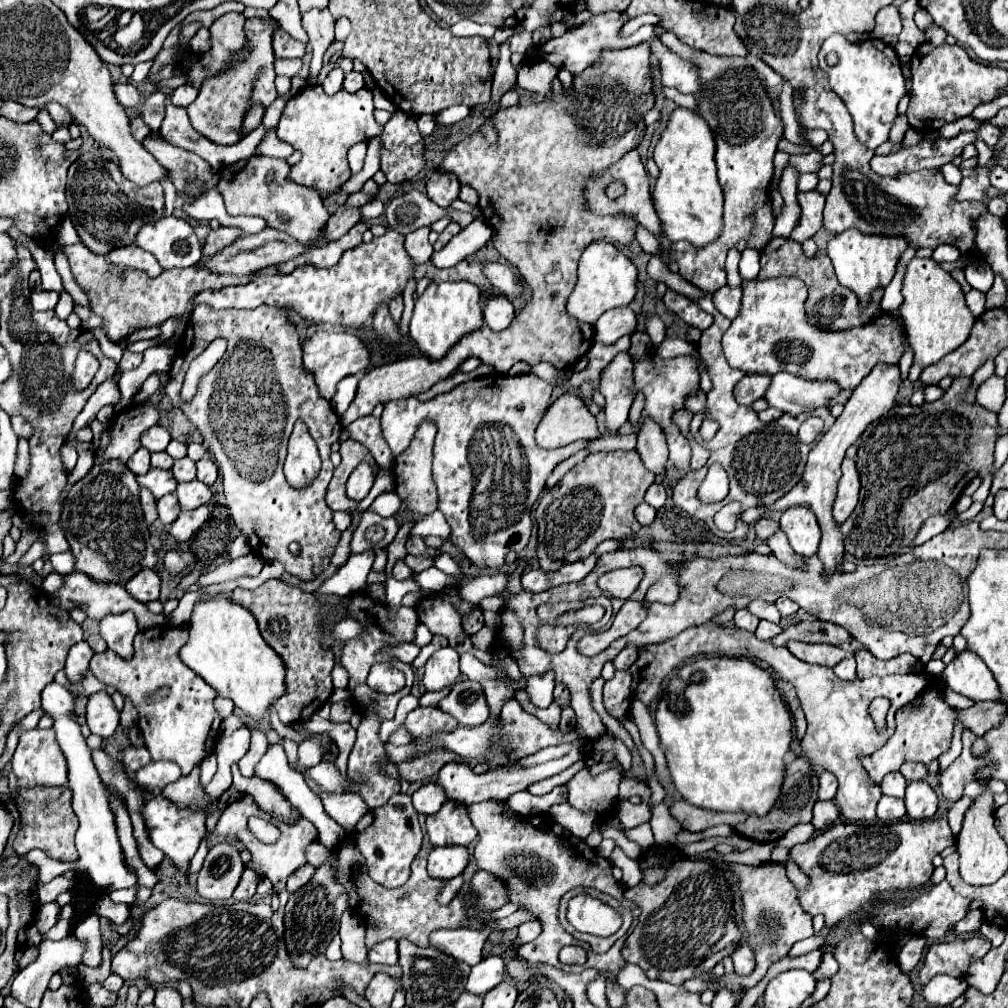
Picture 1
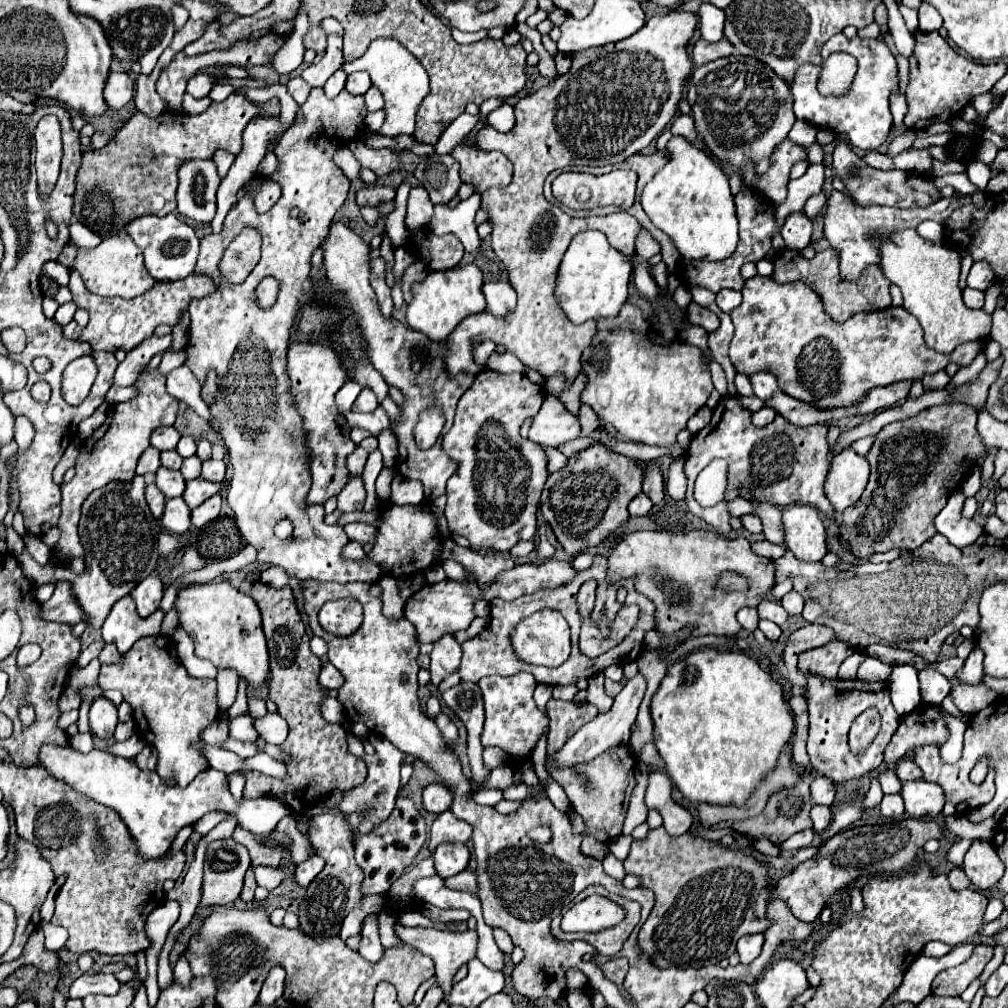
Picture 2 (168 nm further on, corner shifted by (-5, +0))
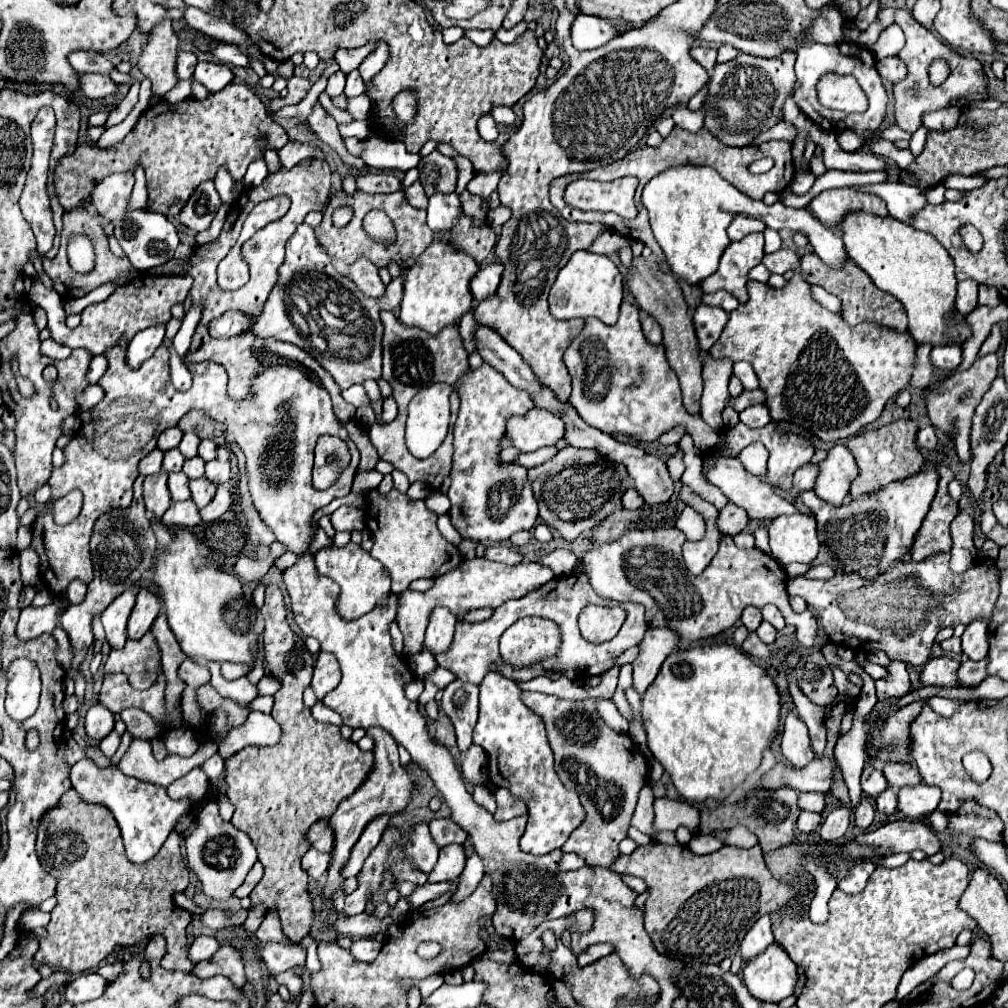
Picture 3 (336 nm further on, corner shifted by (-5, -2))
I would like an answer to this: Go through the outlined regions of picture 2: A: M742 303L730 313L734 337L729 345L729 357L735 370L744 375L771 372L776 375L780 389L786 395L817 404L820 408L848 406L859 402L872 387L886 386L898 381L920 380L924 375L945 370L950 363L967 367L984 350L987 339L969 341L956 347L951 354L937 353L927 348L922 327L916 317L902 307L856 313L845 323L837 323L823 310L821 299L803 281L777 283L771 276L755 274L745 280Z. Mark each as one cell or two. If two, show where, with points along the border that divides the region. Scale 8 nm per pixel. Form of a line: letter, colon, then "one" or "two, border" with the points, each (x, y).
A: one

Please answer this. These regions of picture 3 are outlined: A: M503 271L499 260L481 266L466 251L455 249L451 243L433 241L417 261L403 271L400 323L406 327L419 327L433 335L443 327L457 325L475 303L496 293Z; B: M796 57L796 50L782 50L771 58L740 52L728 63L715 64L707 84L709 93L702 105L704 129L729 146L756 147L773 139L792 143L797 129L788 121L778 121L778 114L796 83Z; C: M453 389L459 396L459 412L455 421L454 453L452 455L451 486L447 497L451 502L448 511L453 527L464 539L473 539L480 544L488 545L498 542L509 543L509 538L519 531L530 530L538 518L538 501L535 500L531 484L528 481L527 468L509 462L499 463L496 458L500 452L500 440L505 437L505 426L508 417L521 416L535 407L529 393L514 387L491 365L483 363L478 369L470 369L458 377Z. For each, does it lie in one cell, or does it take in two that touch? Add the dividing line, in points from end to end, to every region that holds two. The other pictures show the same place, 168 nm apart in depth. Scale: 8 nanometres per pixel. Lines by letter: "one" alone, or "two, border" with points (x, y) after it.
A: two, border (480, 265), (468, 282), (470, 294), (475, 302)
B: two, border (778, 122), (759, 132), (748, 145)
C: one

